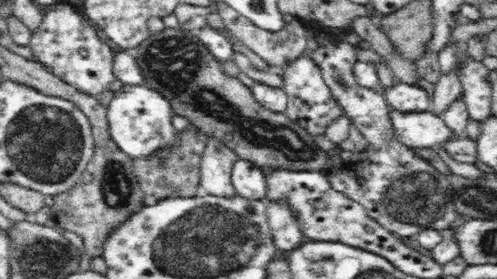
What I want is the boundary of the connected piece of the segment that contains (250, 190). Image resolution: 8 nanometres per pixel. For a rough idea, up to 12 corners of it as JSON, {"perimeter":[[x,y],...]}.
{"perimeter":[[250,160],[234,165],[238,196],[266,202],[268,176]]}

